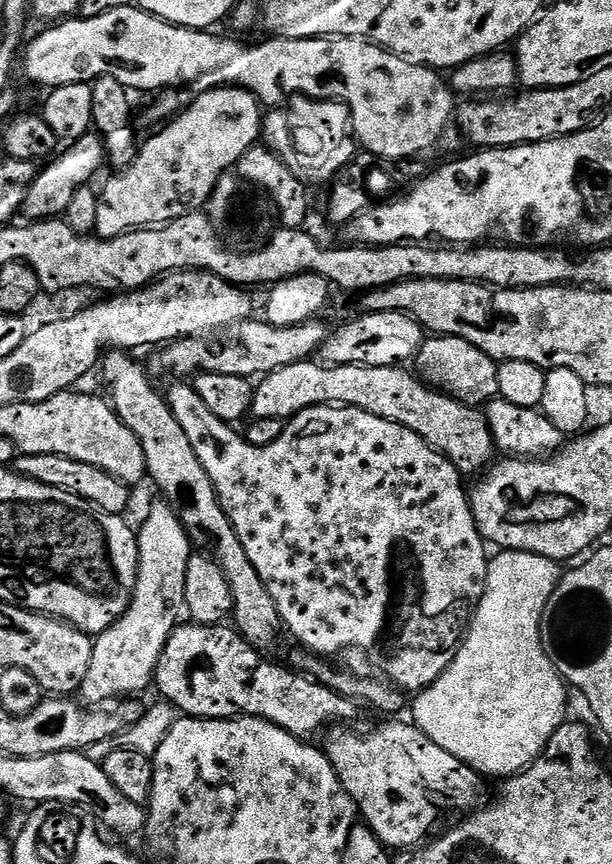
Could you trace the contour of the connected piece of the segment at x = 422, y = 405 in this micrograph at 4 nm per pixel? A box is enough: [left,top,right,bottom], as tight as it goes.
[251,358,497,478]

